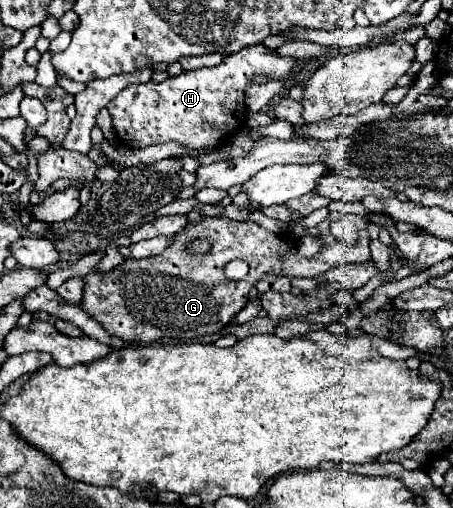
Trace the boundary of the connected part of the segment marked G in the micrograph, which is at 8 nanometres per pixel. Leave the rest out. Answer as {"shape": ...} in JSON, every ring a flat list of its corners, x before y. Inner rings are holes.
{"shape":[[334,211,316,227,304,227,306,235,320,237,324,243,318,255,306,259,298,255,294,237,286,237,284,241,284,237,266,231,252,221,240,223,226,217,200,217,198,223,186,223,186,227,176,233,172,249,158,255,158,265,152,263,152,259,124,261,108,275,98,275,96,269,86,275,82,309,86,309,86,313,104,325,104,329,110,329,114,337,138,337,140,341,156,341,158,337,176,339,178,333,180,339,218,333,218,329,224,329,236,317,236,313,246,307,248,293,268,273,284,277,318,277,342,263,372,261,366,223,368,221,360,215,344,215],[342,217,350,219,360,231,360,239,354,247,342,245,332,235,330,225],[192,237,210,237,214,241,210,253,202,257,186,253,186,243],[234,259,242,259,250,265,250,271,242,281,232,281,224,275,224,265]]}

